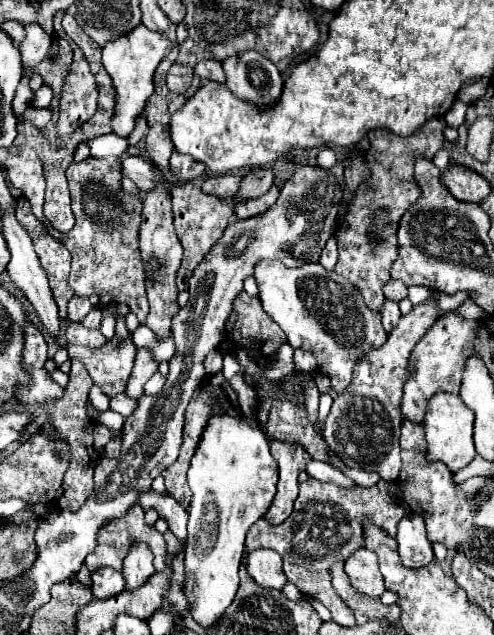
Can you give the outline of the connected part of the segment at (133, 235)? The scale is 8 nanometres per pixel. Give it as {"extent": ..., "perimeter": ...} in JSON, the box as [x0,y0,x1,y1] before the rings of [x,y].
{"extent":[49,158,149,324],"perimeter":[[[87,158],[83,162],[75,162],[69,166],[69,190],[71,190],[71,208],[75,212],[75,226],[71,232],[63,234],[55,228],[49,228],[49,234],[65,244],[65,248],[71,252],[71,276],[69,276],[69,288],[77,296],[87,296],[95,306],[107,304],[107,302],[127,302],[131,306],[131,312],[137,314],[141,324],[145,324],[145,314],[149,312],[147,296],[145,296],[145,270],[141,266],[141,258],[137,254],[139,250],[139,224],[141,224],[141,198],[133,194],[125,194],[121,188],[121,160],[117,158]]]}

